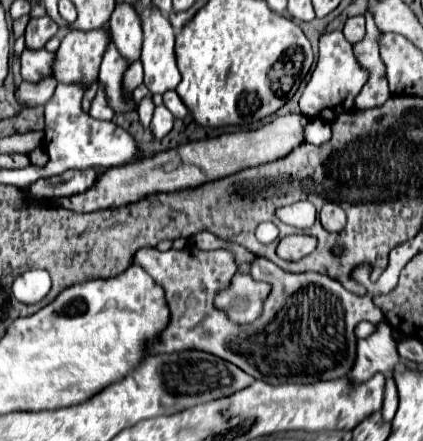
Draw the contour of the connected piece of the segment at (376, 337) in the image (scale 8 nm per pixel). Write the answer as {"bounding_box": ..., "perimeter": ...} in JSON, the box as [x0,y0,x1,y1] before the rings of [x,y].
{"bounding_box":[349,321,399,385],"perimeter":[[[383,321],[377,325],[377,331],[357,341],[357,359],[349,373],[351,383],[361,385],[365,379],[375,373],[391,373],[399,365],[397,343],[391,337],[391,327]]]}

